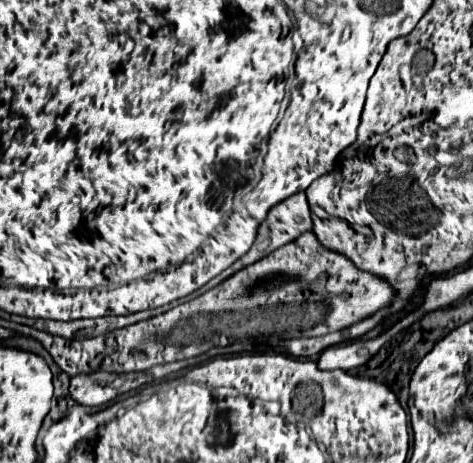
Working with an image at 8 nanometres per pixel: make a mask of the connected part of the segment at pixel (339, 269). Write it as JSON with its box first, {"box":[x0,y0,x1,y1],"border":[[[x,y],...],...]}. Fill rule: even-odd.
{"box":[44,230,396,376],"border":[[[312,230],[304,232],[298,236],[292,244],[286,244],[284,248],[278,248],[276,252],[268,254],[264,260],[258,260],[256,264],[250,264],[242,270],[238,270],[234,276],[226,278],[212,290],[196,296],[194,300],[188,300],[160,316],[136,322],[126,328],[118,328],[116,332],[108,332],[104,336],[88,338],[88,340],[64,340],[62,336],[52,336],[44,332],[44,348],[52,354],[56,364],[68,374],[68,376],[78,376],[78,374],[88,374],[88,372],[98,372],[98,370],[108,370],[108,372],[140,372],[140,370],[150,370],[156,364],[166,364],[172,360],[182,360],[182,358],[192,358],[198,354],[204,354],[208,350],[208,344],[212,346],[212,340],[218,342],[218,336],[222,332],[242,338],[258,338],[258,340],[290,340],[290,338],[314,338],[314,336],[324,336],[336,330],[344,330],[368,316],[374,316],[378,310],[390,306],[396,298],[396,290],[382,278],[364,270],[358,270],[352,260],[348,260],[344,254],[336,254],[320,244],[316,234]],[[268,272],[280,272],[280,274],[300,274],[298,282],[284,284],[278,290],[272,292],[262,292],[254,296],[246,296],[246,284],[256,284],[260,276]]]}

